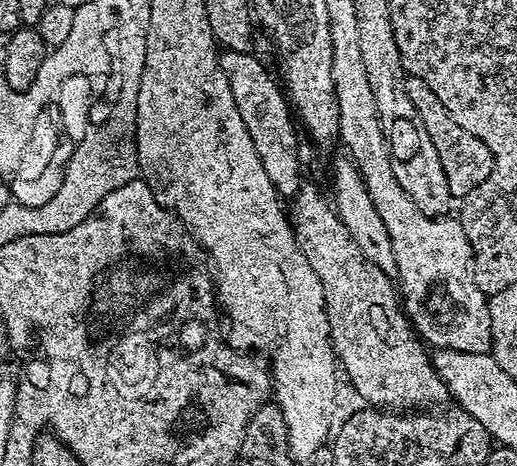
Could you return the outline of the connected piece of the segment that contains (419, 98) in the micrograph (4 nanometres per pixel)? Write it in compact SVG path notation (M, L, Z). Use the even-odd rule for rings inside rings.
M407 76L406 86L408 99L412 99L412 107L420 111L420 119L424 119L424 127L428 127L428 135L432 135L436 155L440 155L440 163L448 175L451 198L461 199L468 196L473 189L480 187L480 183L484 183L484 179L488 179L494 166L494 156L490 154L488 147L484 147L484 143L476 139L476 135L468 135L468 131L464 131L464 127L456 124L452 115L448 115L448 111L444 111L444 103L440 103L440 99L432 95L428 83Z

